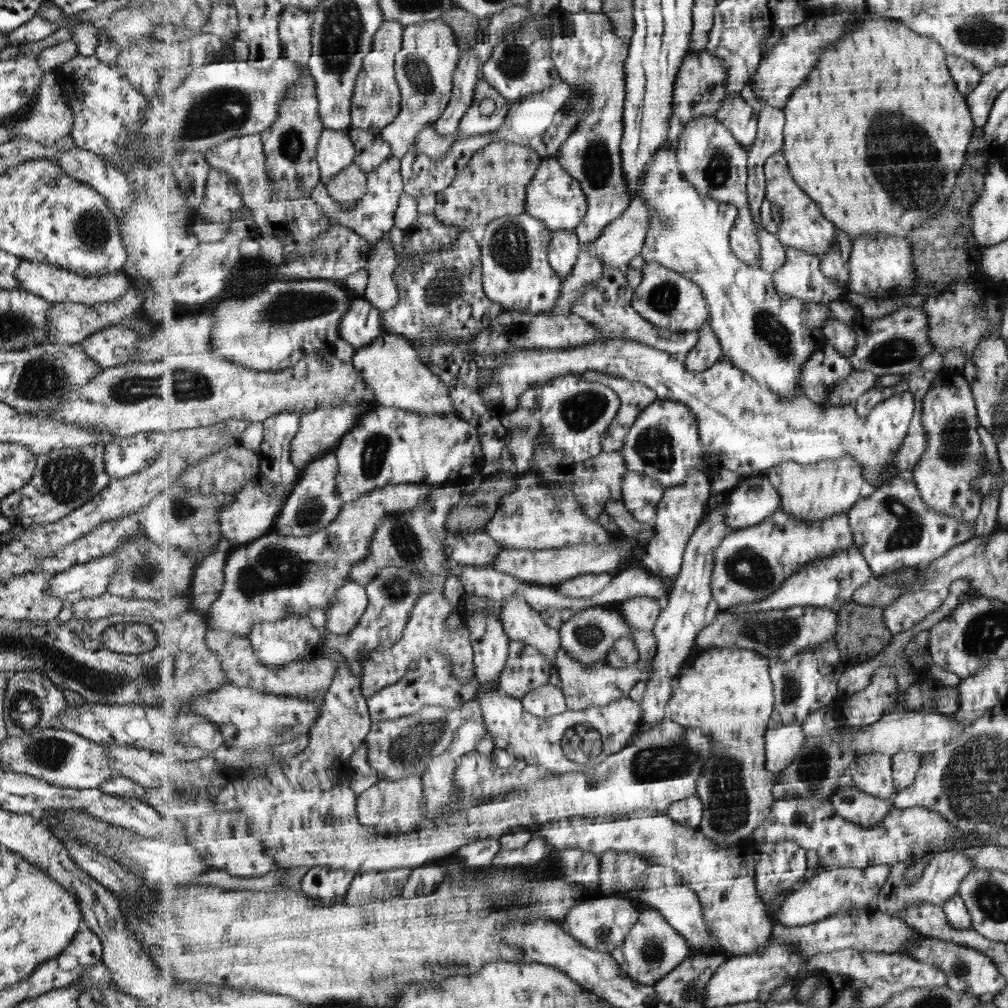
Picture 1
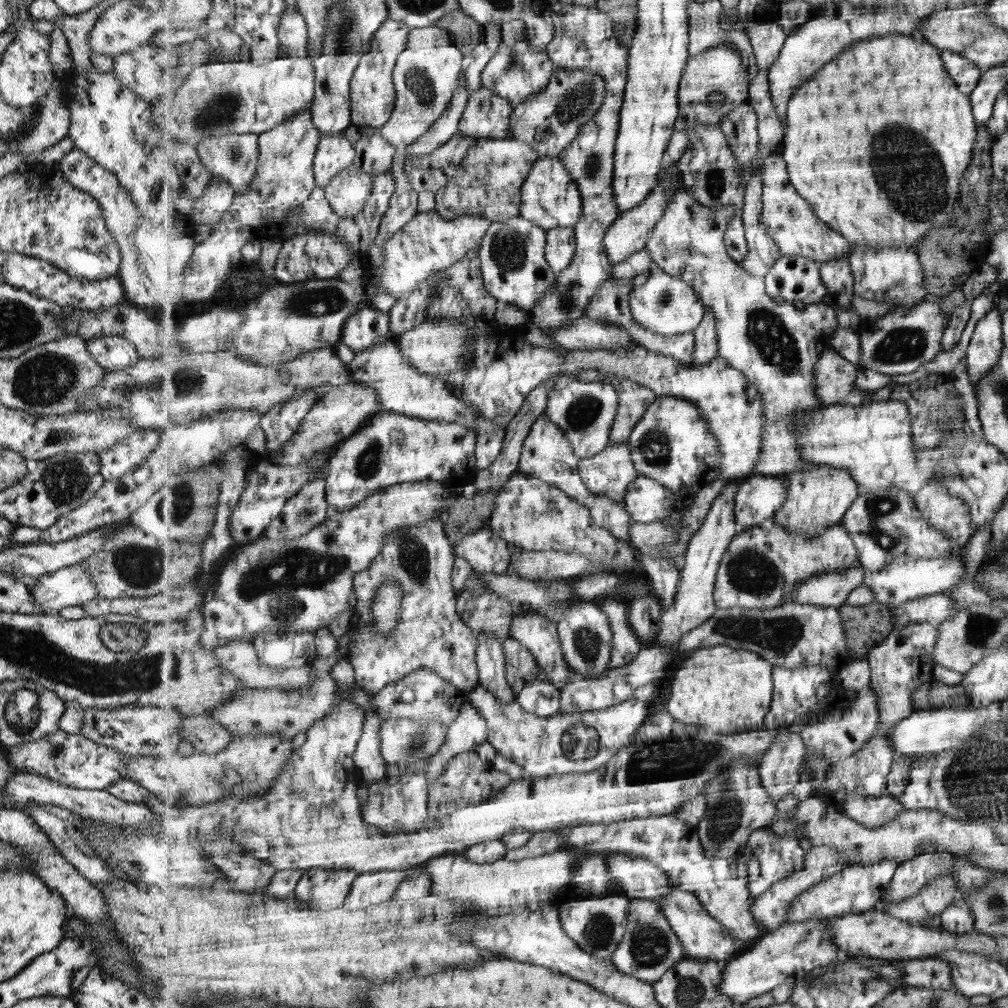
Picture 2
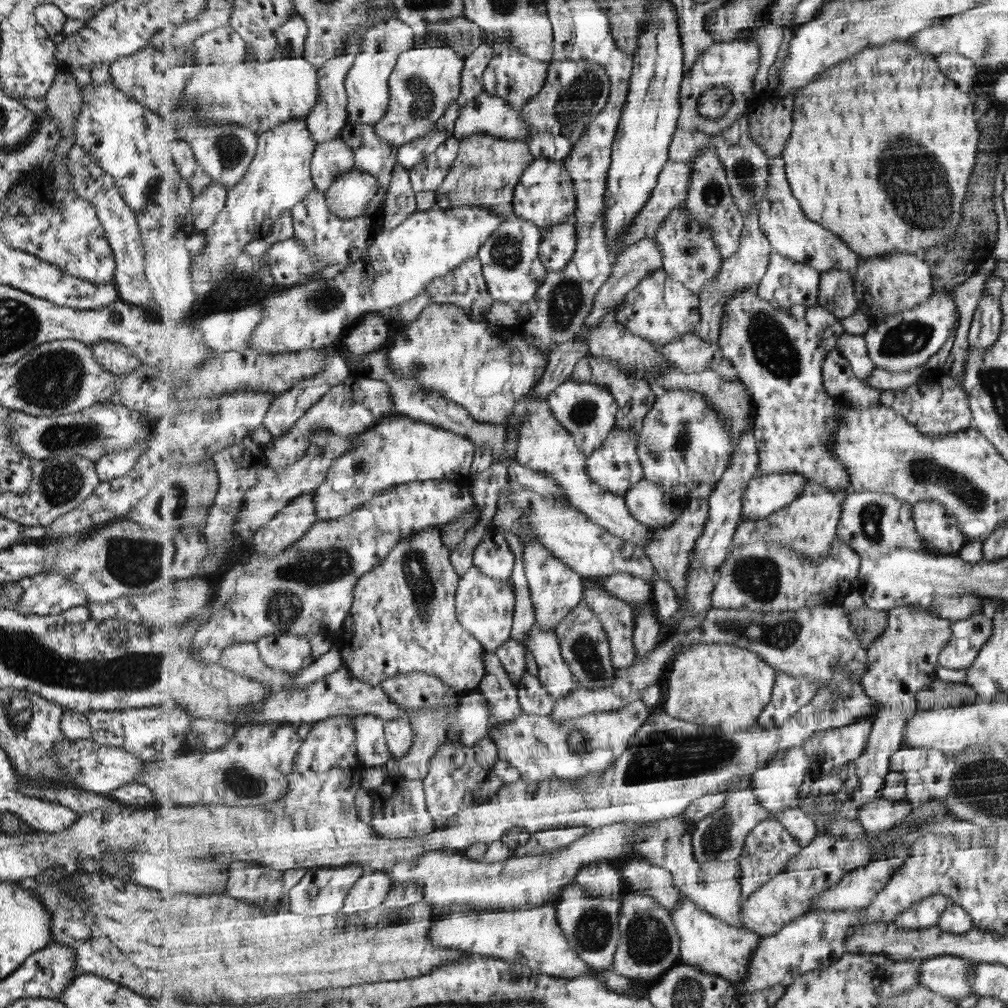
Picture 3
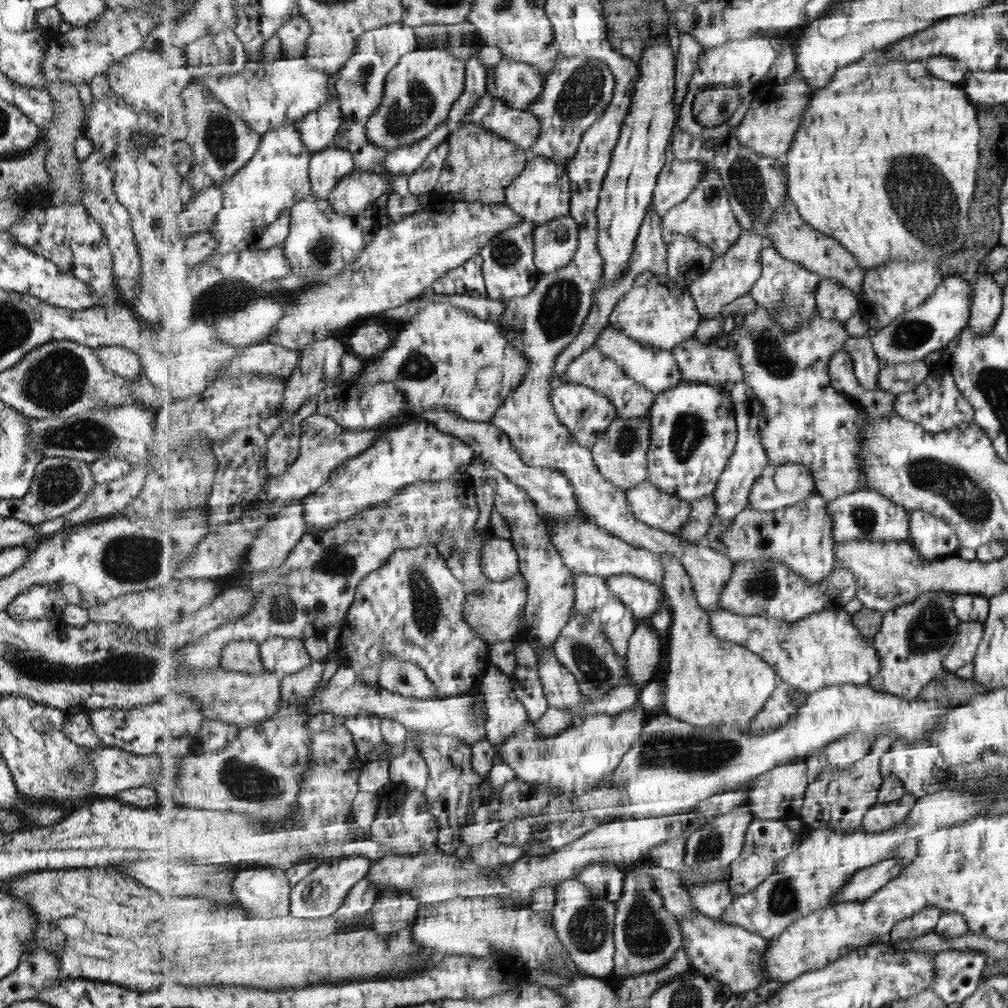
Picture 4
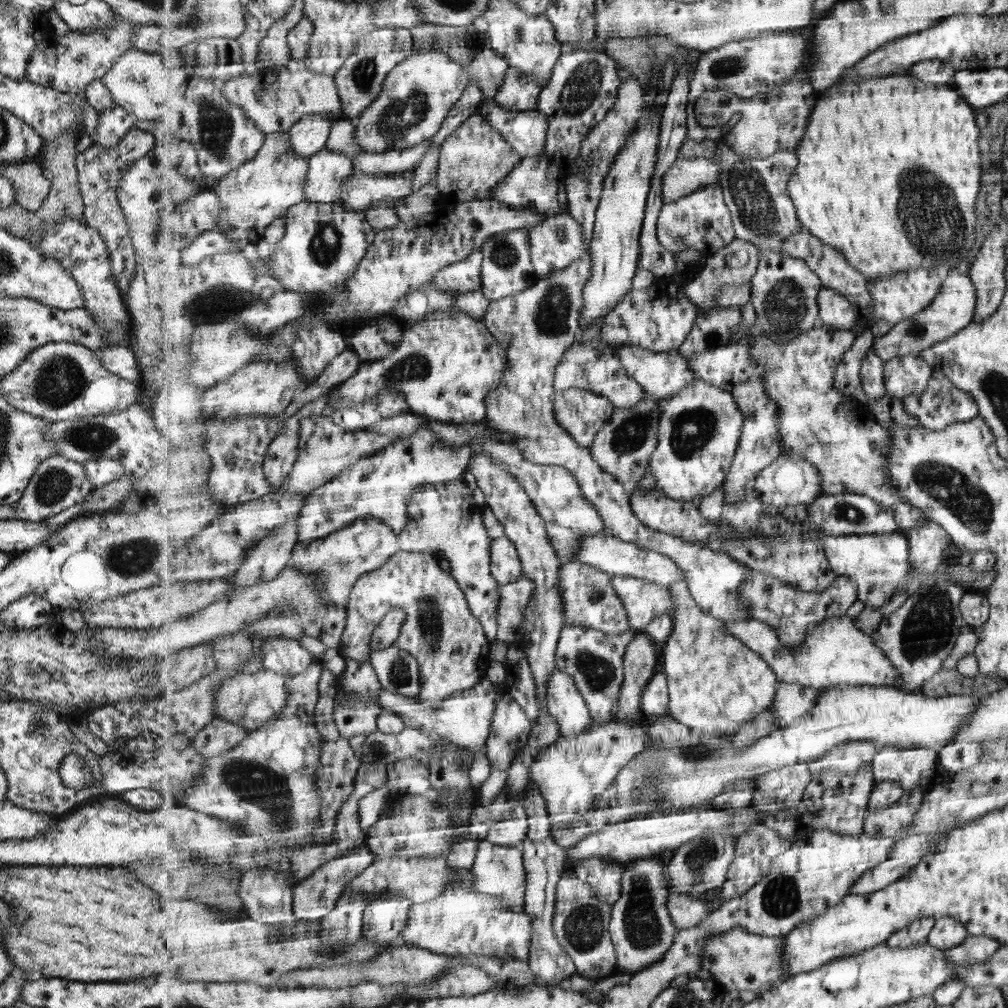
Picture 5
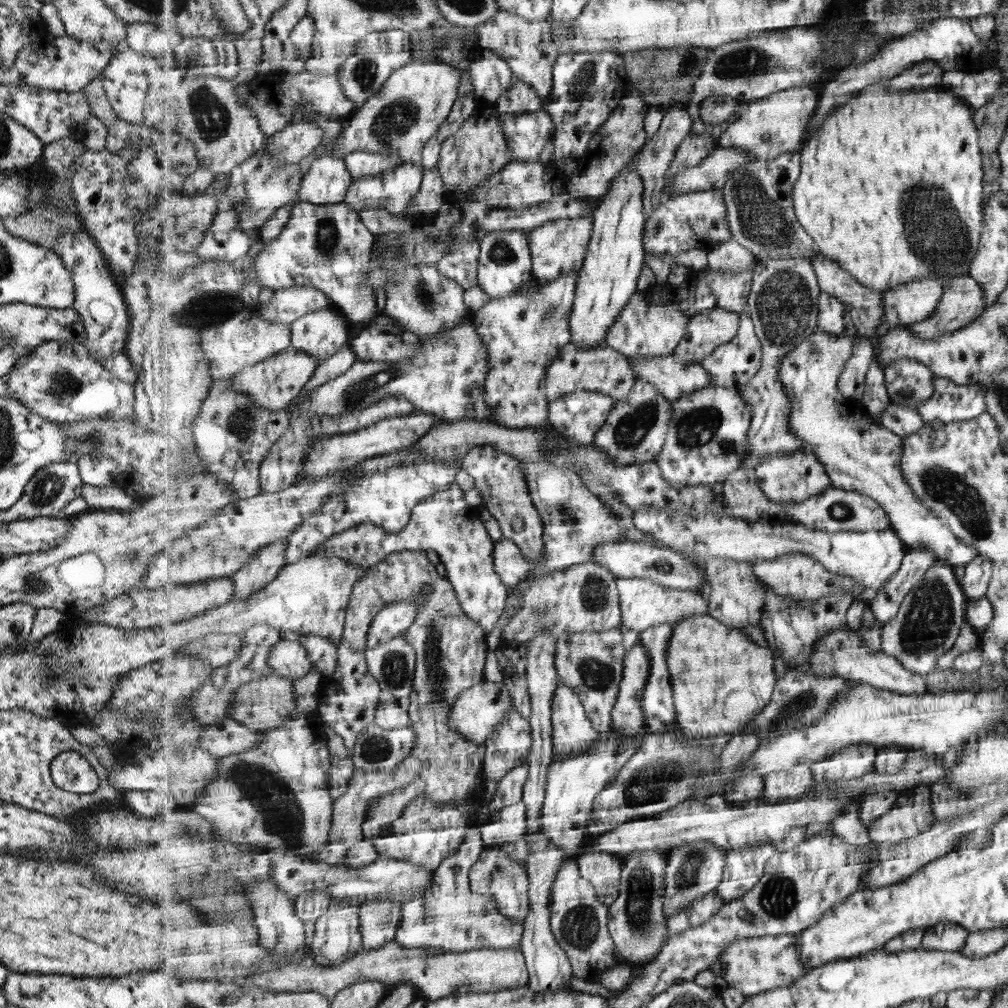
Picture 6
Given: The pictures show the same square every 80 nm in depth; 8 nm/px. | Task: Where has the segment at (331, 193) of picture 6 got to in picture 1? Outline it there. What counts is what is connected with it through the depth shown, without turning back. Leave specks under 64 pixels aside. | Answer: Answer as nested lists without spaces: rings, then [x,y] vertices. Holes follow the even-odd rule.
[[[329,130],[322,132],[318,144],[318,163],[324,184],[336,174],[354,164],[357,153],[349,130]]]

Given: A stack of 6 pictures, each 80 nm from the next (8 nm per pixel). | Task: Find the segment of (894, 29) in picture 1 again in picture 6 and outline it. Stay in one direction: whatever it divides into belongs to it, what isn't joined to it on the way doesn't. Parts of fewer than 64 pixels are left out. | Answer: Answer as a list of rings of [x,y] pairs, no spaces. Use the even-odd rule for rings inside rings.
[[[881,81],[867,90],[859,92],[851,102],[837,108],[827,122],[820,124],[815,138],[805,141],[802,147],[802,171],[794,186],[794,205],[796,215],[803,228],[813,237],[816,248],[822,250],[827,258],[840,262],[843,269],[851,271],[861,285],[878,292],[887,293],[903,284],[923,281],[923,279],[943,280],[943,284],[953,281],[957,276],[967,276],[978,248],[984,226],[983,205],[983,156],[981,156],[980,136],[974,121],[974,108],[941,86],[931,86],[923,90],[891,90],[889,81]]]

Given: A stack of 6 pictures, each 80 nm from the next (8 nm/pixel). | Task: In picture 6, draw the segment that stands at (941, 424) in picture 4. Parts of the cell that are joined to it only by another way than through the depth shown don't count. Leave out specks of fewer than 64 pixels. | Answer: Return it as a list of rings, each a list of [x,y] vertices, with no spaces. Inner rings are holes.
[[[939,376],[933,378],[933,386],[935,392],[927,402],[919,407],[919,414],[926,425],[931,422],[945,422],[945,424],[967,421],[978,418],[987,412],[987,390],[979,383],[971,383],[970,385],[960,385],[950,378],[941,378]]]

